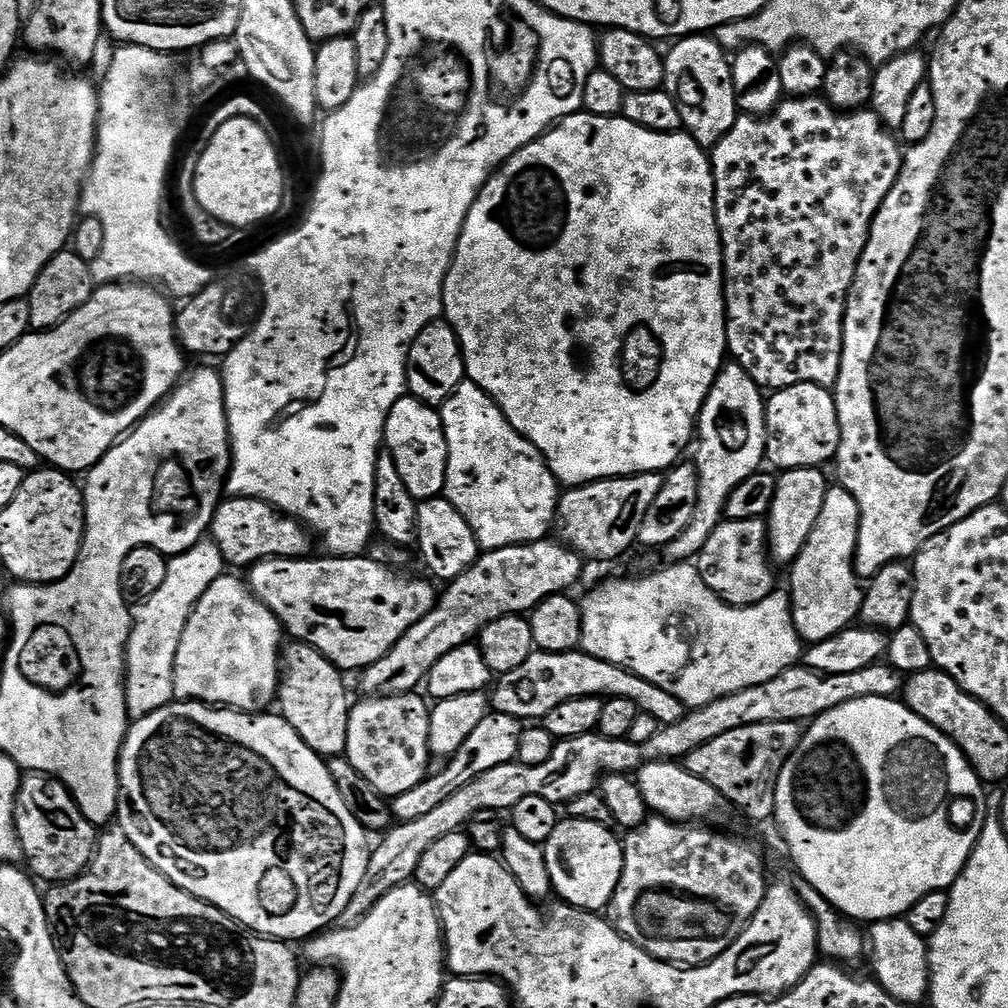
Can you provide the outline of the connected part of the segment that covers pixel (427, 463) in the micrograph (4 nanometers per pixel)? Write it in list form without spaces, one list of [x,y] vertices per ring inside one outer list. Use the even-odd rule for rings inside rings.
[[[405,394],[398,402],[394,402],[394,410],[390,410],[386,418],[383,447],[394,458],[394,466],[398,466],[398,474],[406,490],[414,494],[417,502],[435,500],[443,493],[448,447],[442,418],[433,405],[423,404],[411,394]]]

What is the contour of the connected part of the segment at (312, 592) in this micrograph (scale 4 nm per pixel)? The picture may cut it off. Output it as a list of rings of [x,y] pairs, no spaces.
[[[365,554],[329,555],[324,558],[328,560],[260,560],[247,569],[246,583],[276,615],[281,629],[287,635],[289,632],[293,641],[308,644],[335,668],[351,674],[385,656],[414,622],[430,614],[438,599],[437,585],[431,579],[403,576],[370,557]]]

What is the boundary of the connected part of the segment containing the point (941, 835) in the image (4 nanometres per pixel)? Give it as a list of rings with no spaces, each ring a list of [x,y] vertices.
[[[887,696],[886,698],[854,698],[850,702],[842,702],[842,706],[834,706],[834,710],[826,710],[826,714],[816,717],[803,729],[794,754],[782,766],[782,774],[778,778],[776,791],[776,815],[774,824],[780,827],[784,840],[788,843],[788,852],[796,863],[799,875],[818,894],[822,894],[840,913],[841,917],[852,922],[875,922],[878,920],[894,920],[903,917],[922,898],[931,892],[942,892],[951,889],[952,884],[962,874],[978,838],[982,834],[984,819],[988,816],[988,798],[985,785],[978,774],[970,766],[970,762],[958,750],[958,746],[946,734],[942,734],[930,722],[918,718],[914,710],[904,705],[903,699]]]

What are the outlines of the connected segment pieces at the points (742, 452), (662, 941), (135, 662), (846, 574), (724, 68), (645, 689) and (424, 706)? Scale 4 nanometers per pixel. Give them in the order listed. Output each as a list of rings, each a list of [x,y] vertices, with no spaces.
[[[725,363],[702,406],[698,421],[698,439],[694,444],[694,463],[698,470],[698,506],[694,506],[694,518],[690,518],[690,526],[686,526],[686,530],[682,530],[674,542],[664,545],[662,555],[665,561],[688,562],[699,557],[702,546],[706,546],[710,534],[714,534],[724,519],[730,494],[734,494],[734,490],[738,490],[746,478],[761,471],[766,460],[768,437],[765,403],[765,393],[754,382],[754,378],[750,378],[750,374],[746,374],[740,364]]]
[[[652,814],[649,815],[642,826],[631,829],[622,840],[624,846],[622,878],[614,890],[612,901],[607,906],[607,919],[611,920],[612,925],[630,942],[634,942],[642,950],[649,952],[654,958],[665,960],[668,964],[695,966],[718,958],[718,954],[726,951],[742,934],[742,930],[746,930],[746,926],[752,921],[754,914],[758,914],[758,906],[762,906],[764,893],[770,887],[769,881],[764,881],[764,860],[760,857],[760,852],[754,845],[743,844],[740,840],[731,840],[724,832],[711,832],[710,829],[704,827],[708,826],[677,824],[674,820],[668,820],[664,816]]]
[[[180,552],[171,557],[162,586],[158,586],[148,600],[131,605],[132,629],[124,655],[124,689],[128,715],[132,720],[146,718],[146,714],[154,714],[154,710],[162,710],[162,706],[176,700],[174,658],[178,654],[182,630],[186,630],[186,622],[190,622],[190,614],[202,591],[200,568],[192,558],[192,552]]]
[[[829,487],[822,502],[822,514],[818,514],[818,522],[814,522],[814,530],[798,558],[790,565],[792,617],[801,641],[808,644],[822,642],[849,627],[859,617],[864,601],[864,588],[854,563],[859,525],[858,502],[845,488]]]
[[[708,34],[686,36],[672,46],[664,56],[663,89],[678,102],[678,114],[682,114],[688,135],[693,136],[701,148],[711,150],[730,134],[738,115],[729,53]]]
[[[533,650],[530,658],[522,662],[515,670],[499,673],[498,679],[490,688],[490,708],[498,714],[510,714],[522,722],[540,722],[554,706],[570,702],[570,698],[598,696],[607,698],[630,698],[641,712],[658,718],[660,725],[678,722],[685,714],[685,706],[674,694],[666,694],[662,686],[646,682],[638,674],[626,670],[617,664],[611,664],[602,658],[577,650],[575,652],[541,652]]]
[[[416,692],[397,696],[369,696],[351,705],[346,726],[346,750],[350,766],[385,796],[391,798],[414,790],[429,775],[430,750],[429,701]]]

